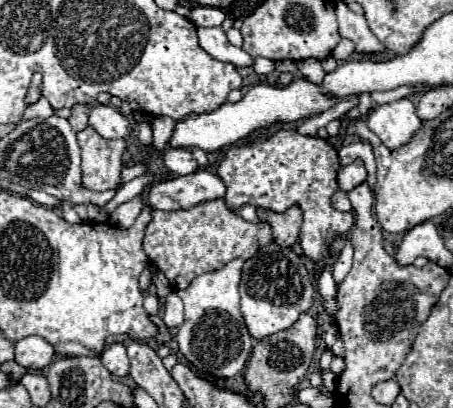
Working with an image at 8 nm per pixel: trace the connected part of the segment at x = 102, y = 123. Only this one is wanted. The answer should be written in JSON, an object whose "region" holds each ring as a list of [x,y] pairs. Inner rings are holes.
{"region":[[[96,105],[88,115],[90,127],[94,127],[106,139],[126,137],[130,133],[128,119],[110,105]]]}

